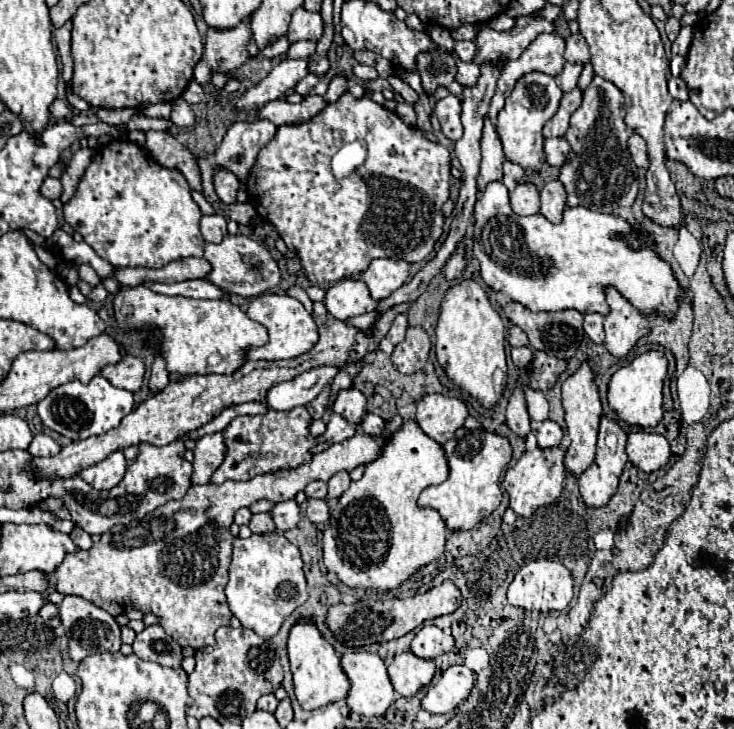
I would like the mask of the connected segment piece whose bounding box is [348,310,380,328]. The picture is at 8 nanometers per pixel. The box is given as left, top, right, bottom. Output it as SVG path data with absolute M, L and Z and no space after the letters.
M374 310L374 312L366 312L366 314L362 314L362 316L358 316L358 318L352 318L352 320L348 320L348 324L352 324L352 326L356 326L356 328L368 328L376 318L380 316L380 312L378 310Z

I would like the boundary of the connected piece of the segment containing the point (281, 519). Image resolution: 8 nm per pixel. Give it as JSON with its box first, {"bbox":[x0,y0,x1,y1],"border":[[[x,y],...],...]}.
{"bbox":[270,500,300,532],"border":[[[286,500],[286,502],[278,502],[272,512],[270,512],[276,530],[278,532],[286,532],[290,528],[296,528],[298,520],[300,520],[300,508],[296,504],[296,500]]]}

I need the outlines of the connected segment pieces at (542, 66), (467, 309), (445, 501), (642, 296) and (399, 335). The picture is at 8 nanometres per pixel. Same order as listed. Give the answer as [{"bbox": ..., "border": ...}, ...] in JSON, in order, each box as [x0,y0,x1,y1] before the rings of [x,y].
[{"bbox":[488,34,564,122],"border":[[[540,34],[524,52],[520,58],[506,62],[502,68],[502,74],[498,78],[496,94],[488,108],[488,118],[494,122],[498,112],[504,106],[506,96],[512,92],[518,78],[522,78],[528,72],[544,72],[550,76],[562,74],[564,66],[564,38],[558,34]]]},{"bbox":[436,280,506,408],"border":[[[460,280],[458,284],[450,286],[442,298],[440,304],[440,316],[438,316],[438,324],[436,324],[436,356],[438,362],[442,364],[442,368],[446,370],[446,374],[450,376],[450,380],[454,384],[458,384],[464,392],[476,396],[482,406],[492,408],[500,394],[496,390],[496,382],[494,382],[494,374],[498,370],[506,372],[506,354],[504,354],[504,322],[500,318],[500,314],[494,310],[494,306],[490,304],[484,288],[476,282],[476,280]]]},{"bbox":[418,428,512,530],"border":[[[460,428],[456,430],[454,438],[444,444],[444,450],[450,466],[450,476],[446,482],[426,488],[420,494],[418,504],[436,508],[442,514],[448,528],[468,530],[476,526],[480,520],[488,518],[498,508],[502,500],[500,476],[512,458],[512,446],[508,438],[488,432],[484,428],[478,430]]]},{"bbox":[474,182,684,320],"border":[[[490,182],[484,192],[480,192],[474,208],[474,216],[478,222],[474,224],[474,256],[480,262],[480,276],[482,280],[494,290],[508,294],[514,302],[524,304],[534,312],[550,312],[550,310],[566,310],[574,308],[582,314],[598,312],[608,314],[610,308],[606,304],[606,288],[616,288],[640,314],[644,316],[662,316],[666,320],[674,320],[680,302],[684,298],[684,288],[678,284],[672,266],[664,262],[654,248],[642,246],[634,250],[626,238],[638,238],[638,232],[632,224],[614,214],[594,212],[582,206],[566,208],[564,218],[560,224],[550,224],[542,214],[534,216],[518,216],[512,212],[508,204],[508,190],[502,182]]]},{"bbox":[388,314,408,344],"border":[[[398,314],[394,318],[394,322],[392,322],[390,332],[388,332],[388,340],[392,344],[400,344],[402,338],[404,338],[404,334],[406,334],[406,328],[408,328],[408,316],[406,314]]]}]

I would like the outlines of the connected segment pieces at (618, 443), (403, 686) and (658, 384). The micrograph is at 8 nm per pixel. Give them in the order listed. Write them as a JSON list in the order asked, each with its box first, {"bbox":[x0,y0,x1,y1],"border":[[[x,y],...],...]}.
[{"bbox":[578,418,628,506],"border":[[[602,418],[600,420],[600,434],[598,434],[598,446],[596,446],[596,458],[594,458],[594,464],[582,472],[578,476],[578,486],[580,486],[580,494],[584,498],[584,502],[588,506],[604,506],[616,492],[618,488],[618,480],[622,476],[622,470],[624,470],[624,464],[628,462],[628,456],[626,456],[626,432],[622,430],[622,426],[612,420],[612,418]]]},{"bbox":[388,652,434,696],"border":[[[402,652],[392,658],[388,664],[388,674],[392,686],[402,696],[414,696],[422,686],[430,684],[434,676],[434,662],[426,658],[418,658],[416,654]]]},{"bbox":[608,350,668,428],"border":[[[650,350],[640,356],[636,356],[628,366],[614,372],[610,384],[608,384],[608,402],[610,408],[626,422],[626,424],[638,424],[642,428],[654,428],[662,416],[662,386],[668,372],[668,360],[664,352]]]}]

